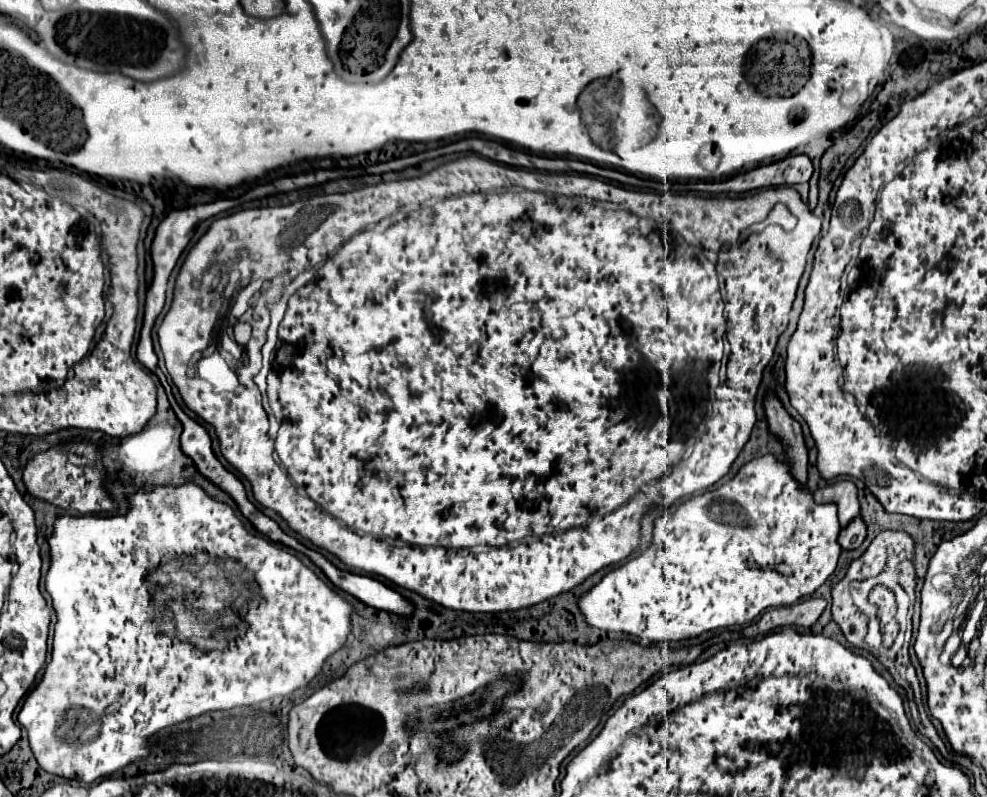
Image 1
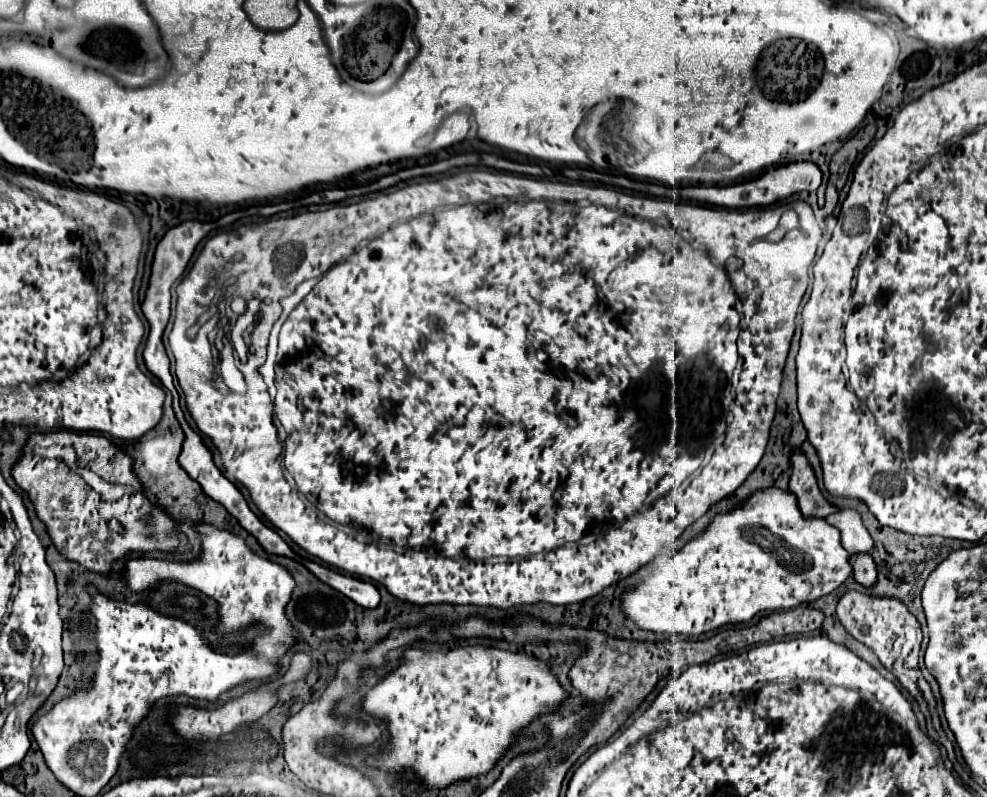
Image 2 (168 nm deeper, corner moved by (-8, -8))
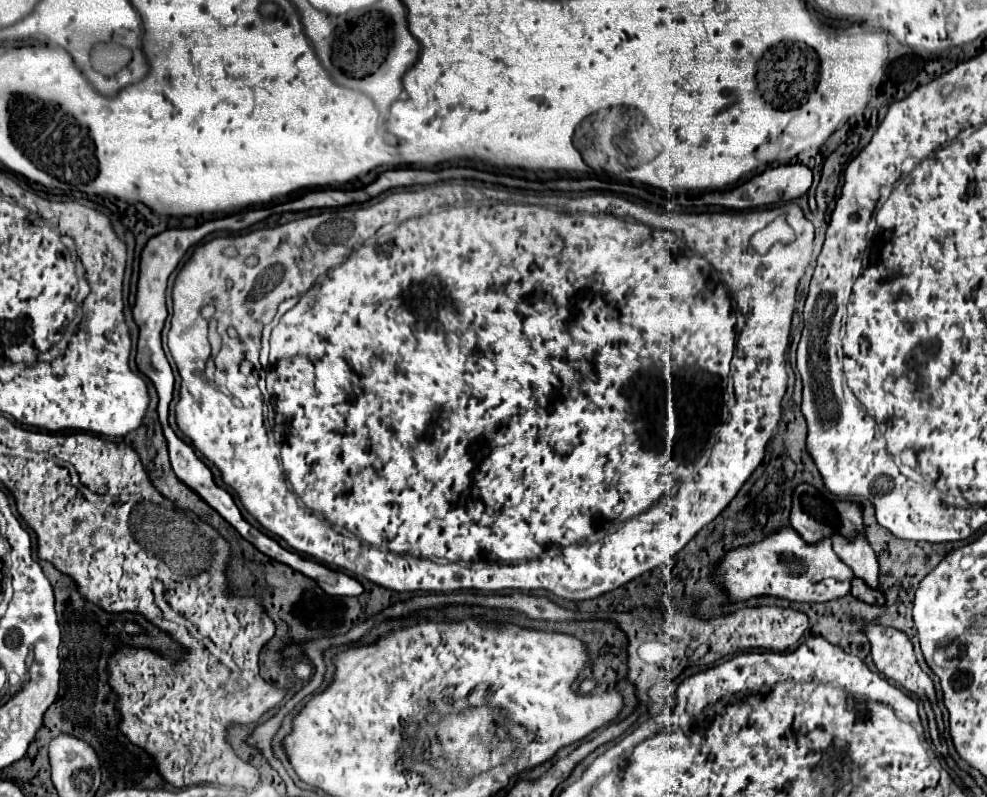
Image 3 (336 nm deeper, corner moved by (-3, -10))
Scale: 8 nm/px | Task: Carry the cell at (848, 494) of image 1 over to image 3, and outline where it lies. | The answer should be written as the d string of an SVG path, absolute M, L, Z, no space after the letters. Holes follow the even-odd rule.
M831 538L837 556L853 570L855 578L861 578L869 588L879 590L879 564L867 538L855 542L843 542L843 538Z

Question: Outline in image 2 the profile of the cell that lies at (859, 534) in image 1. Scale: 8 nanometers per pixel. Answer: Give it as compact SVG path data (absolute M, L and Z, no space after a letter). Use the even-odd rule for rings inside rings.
M852 554L850 564L854 568L854 578L860 584L872 586L876 582L876 564L870 554Z

